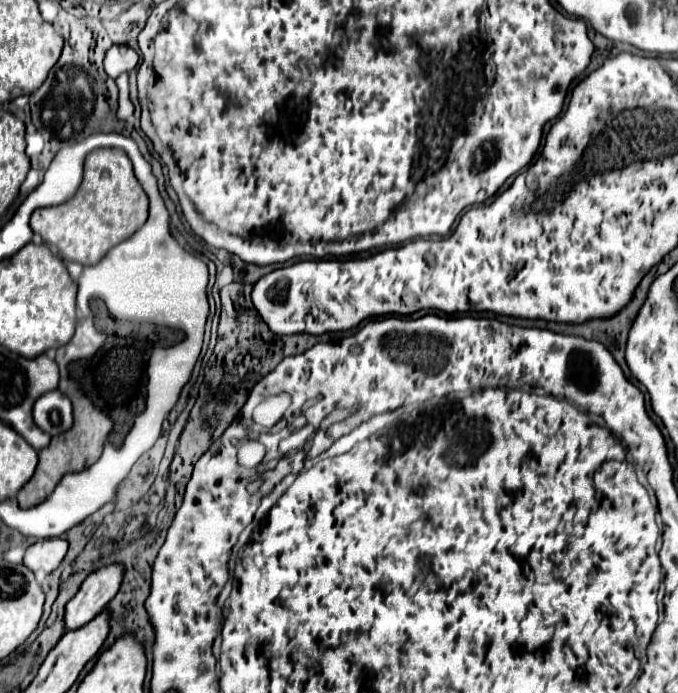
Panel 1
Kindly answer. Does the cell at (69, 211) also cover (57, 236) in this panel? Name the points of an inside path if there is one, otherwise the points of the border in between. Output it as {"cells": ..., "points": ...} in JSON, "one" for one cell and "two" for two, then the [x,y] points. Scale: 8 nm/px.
{"cells":"one","points":[[62,224]]}

